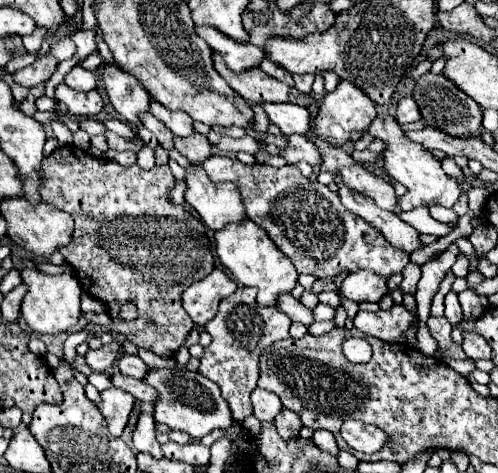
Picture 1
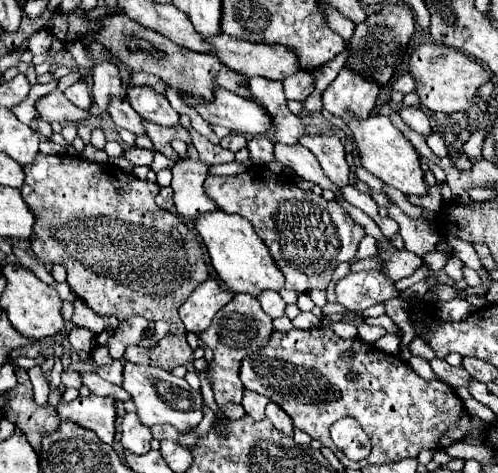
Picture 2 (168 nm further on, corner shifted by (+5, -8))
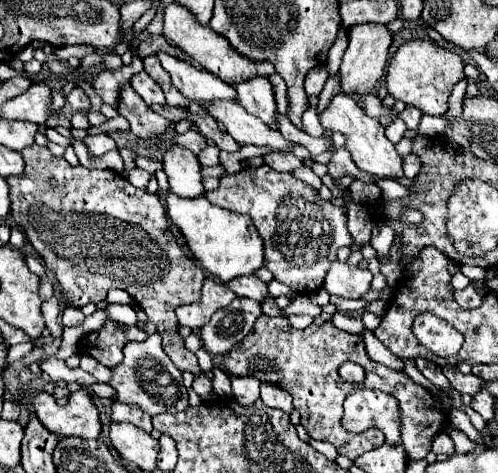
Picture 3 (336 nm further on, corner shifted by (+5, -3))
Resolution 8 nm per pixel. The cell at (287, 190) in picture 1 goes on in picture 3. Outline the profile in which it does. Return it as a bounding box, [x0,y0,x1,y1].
[205,165,353,295]

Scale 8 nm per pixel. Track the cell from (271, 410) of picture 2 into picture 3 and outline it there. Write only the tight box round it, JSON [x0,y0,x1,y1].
[261,383,293,413]

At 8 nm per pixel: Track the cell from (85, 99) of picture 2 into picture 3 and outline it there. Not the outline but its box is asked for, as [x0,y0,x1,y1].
[67,87,91,111]

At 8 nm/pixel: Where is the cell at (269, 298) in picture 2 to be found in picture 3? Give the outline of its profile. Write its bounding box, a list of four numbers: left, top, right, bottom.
[227,275,267,301]

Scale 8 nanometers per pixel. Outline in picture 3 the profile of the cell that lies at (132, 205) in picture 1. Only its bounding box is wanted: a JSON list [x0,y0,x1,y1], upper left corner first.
[7,145,205,375]

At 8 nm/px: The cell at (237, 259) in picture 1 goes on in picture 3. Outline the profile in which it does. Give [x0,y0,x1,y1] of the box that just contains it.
[165,193,263,283]

